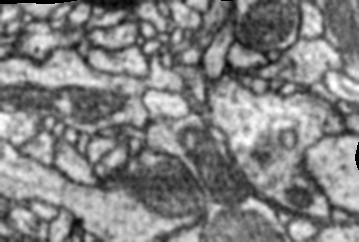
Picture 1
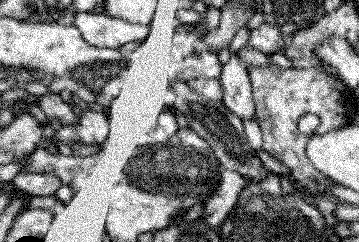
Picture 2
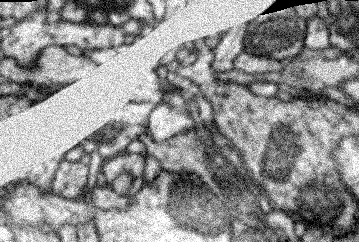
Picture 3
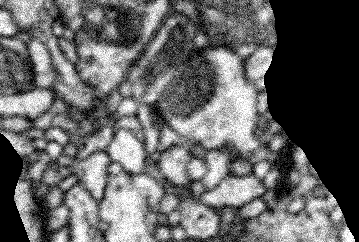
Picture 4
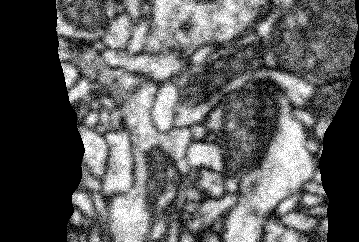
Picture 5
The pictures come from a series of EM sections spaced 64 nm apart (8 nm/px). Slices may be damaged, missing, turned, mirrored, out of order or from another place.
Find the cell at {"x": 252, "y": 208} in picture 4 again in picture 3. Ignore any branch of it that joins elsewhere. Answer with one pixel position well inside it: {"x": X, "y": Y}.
{"x": 68, "y": 237}

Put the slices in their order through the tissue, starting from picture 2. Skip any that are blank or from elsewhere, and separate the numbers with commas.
2, 5, 1, 3, 4

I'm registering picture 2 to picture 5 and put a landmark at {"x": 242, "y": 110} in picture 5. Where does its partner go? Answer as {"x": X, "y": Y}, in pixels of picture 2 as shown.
{"x": 195, "y": 166}

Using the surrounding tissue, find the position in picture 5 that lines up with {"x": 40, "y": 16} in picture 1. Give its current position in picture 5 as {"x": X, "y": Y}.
{"x": 75, "y": 233}

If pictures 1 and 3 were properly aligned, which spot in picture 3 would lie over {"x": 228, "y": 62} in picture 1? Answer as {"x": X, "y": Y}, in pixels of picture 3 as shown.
{"x": 231, "y": 67}

